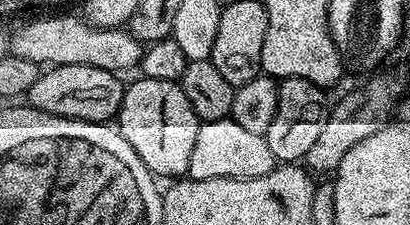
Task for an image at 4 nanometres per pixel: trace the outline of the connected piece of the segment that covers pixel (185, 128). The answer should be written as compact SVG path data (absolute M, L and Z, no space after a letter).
M138 77L122 93L122 104L116 116L116 126L124 141L136 149L140 161L155 176L182 177L190 170L192 149L196 146L196 133L200 126L198 114L192 109L181 82L156 81Z

